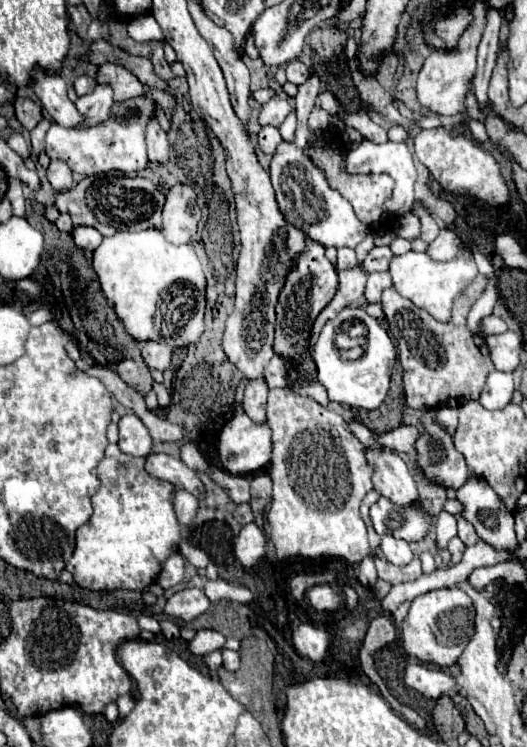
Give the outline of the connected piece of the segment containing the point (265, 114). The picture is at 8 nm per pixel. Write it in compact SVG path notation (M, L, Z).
M272 98L270 102L262 104L258 122L260 122L260 126L280 126L290 110L292 108L284 98Z

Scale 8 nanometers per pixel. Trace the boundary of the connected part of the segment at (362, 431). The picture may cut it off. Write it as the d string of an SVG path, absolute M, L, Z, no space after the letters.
M348 420L348 426L350 426L352 434L354 434L364 446L370 446L370 442L376 442L376 436L374 436L364 424L360 424L360 422L356 422L356 420Z

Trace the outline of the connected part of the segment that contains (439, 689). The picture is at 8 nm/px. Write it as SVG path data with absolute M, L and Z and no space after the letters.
M412 662L406 666L406 686L428 698L440 698L456 686L456 678L452 674L442 672L440 668L430 670L422 664Z

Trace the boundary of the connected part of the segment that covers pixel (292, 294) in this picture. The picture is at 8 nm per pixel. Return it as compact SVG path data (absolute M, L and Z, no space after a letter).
M306 238L306 250L290 264L288 276L284 280L284 286L278 296L276 304L276 340L274 340L274 352L286 354L286 358L294 358L298 372L308 372L312 378L308 386L294 388L302 396L310 396L322 406L328 406L328 394L326 388L316 380L316 366L312 362L312 350L306 350L306 338L310 338L310 328L316 320L316 316L326 308L326 304L334 298L338 288L338 274L332 262L324 256L324 246Z

